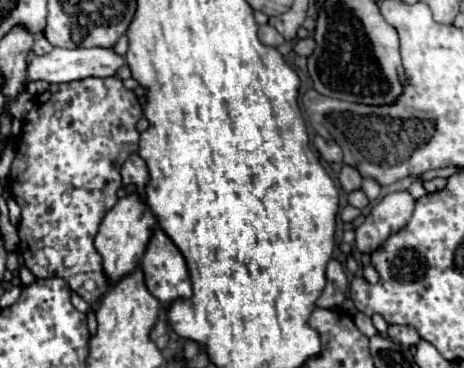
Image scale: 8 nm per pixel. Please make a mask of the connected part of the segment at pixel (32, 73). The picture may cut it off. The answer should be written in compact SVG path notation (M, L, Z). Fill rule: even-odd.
M54 47L48 55L34 57L28 65L28 81L32 79L44 79L48 83L66 83L86 77L112 77L120 67L124 67L124 57L114 51L114 47L74 47L74 49L62 49Z

